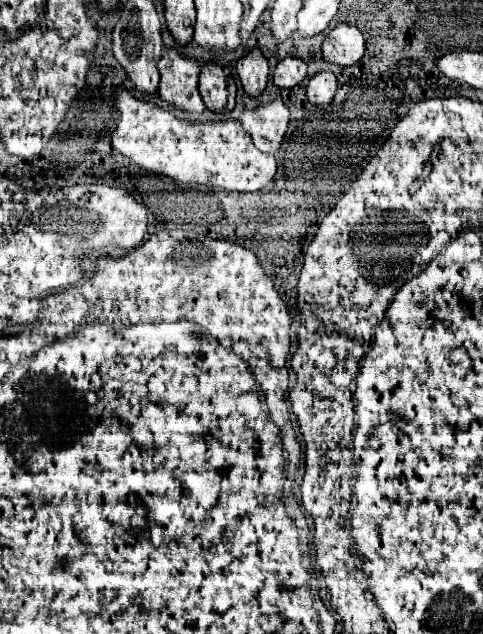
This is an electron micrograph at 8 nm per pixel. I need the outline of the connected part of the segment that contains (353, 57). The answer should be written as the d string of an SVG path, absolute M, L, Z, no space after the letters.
M338 24L322 44L322 58L338 66L354 66L364 56L364 36L356 26Z

